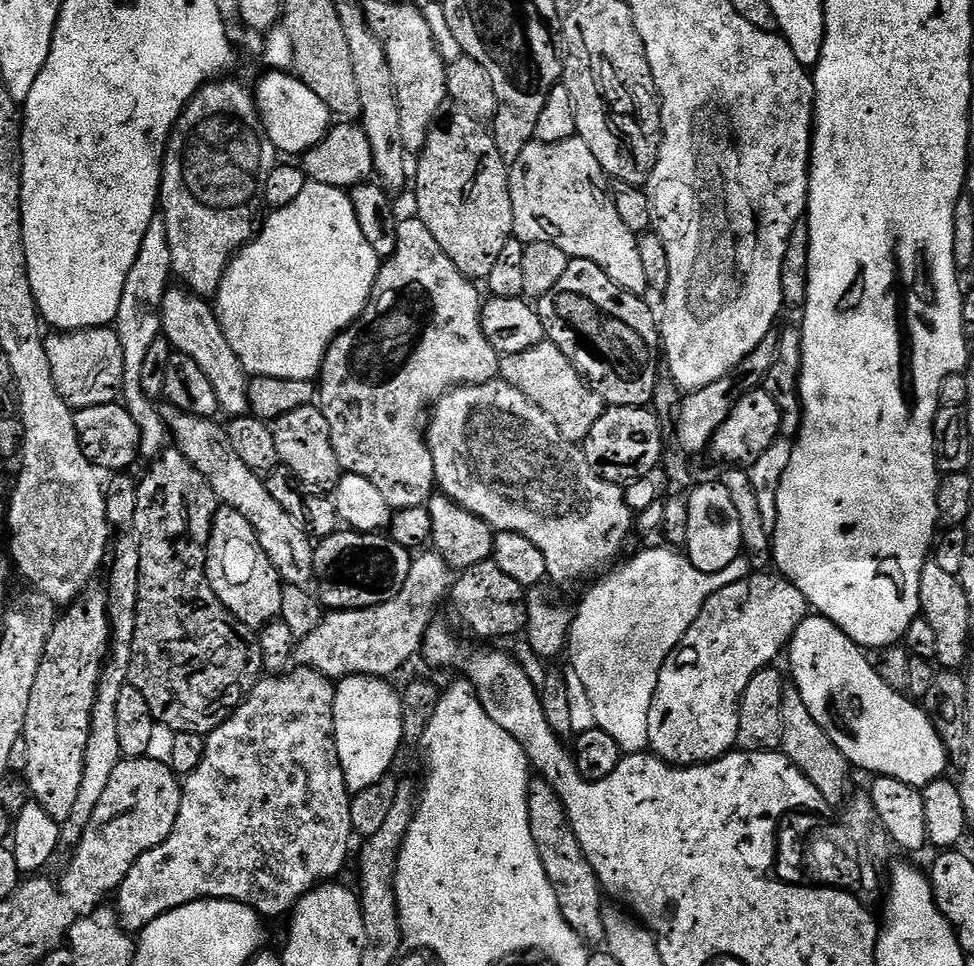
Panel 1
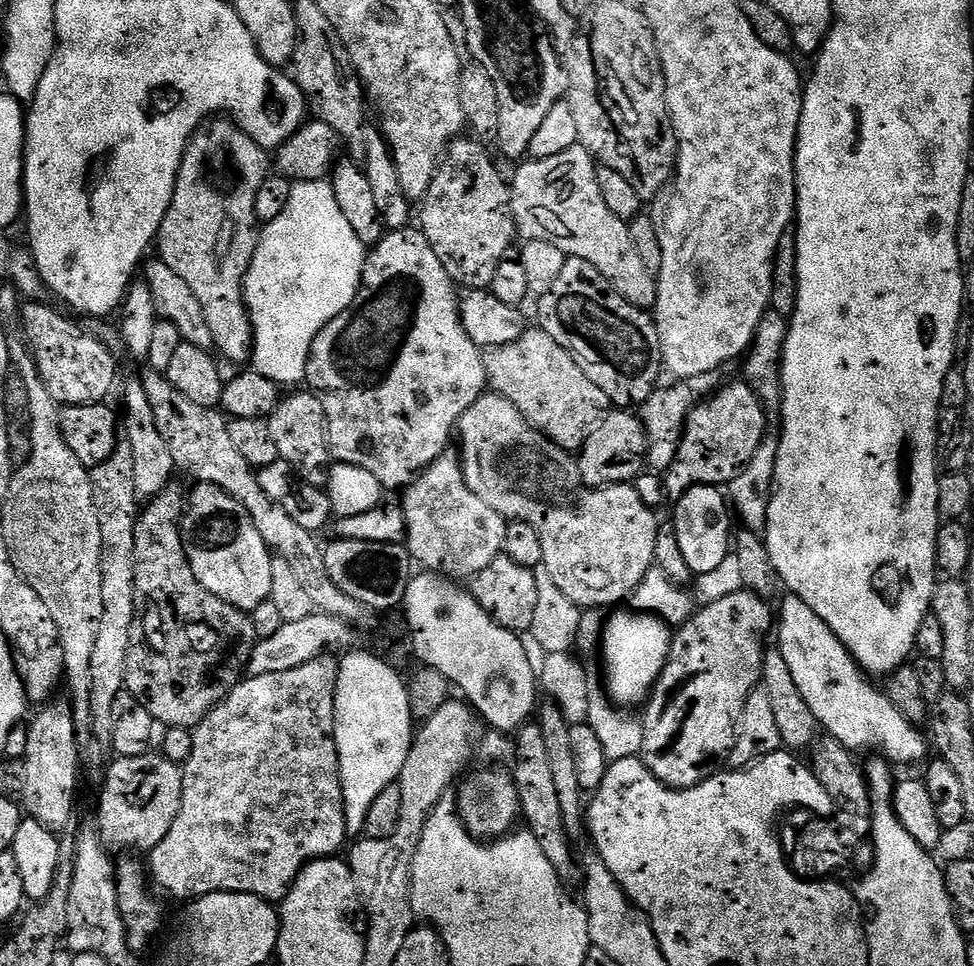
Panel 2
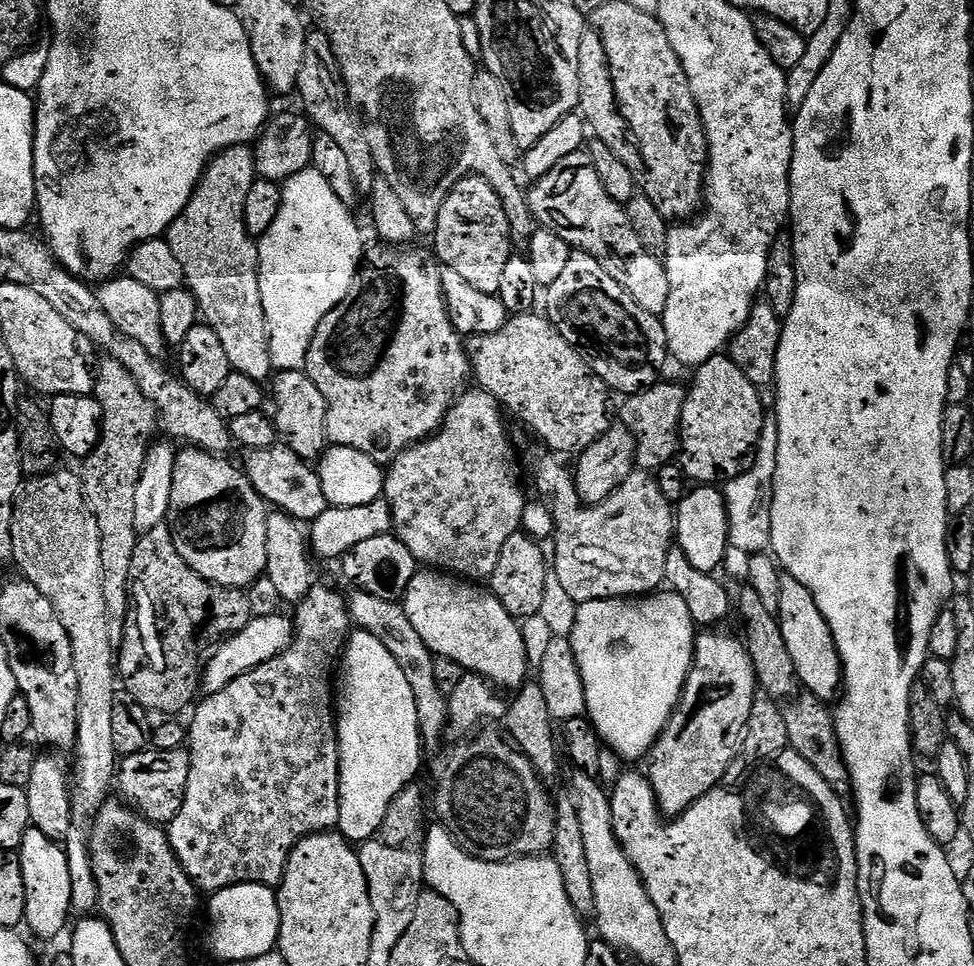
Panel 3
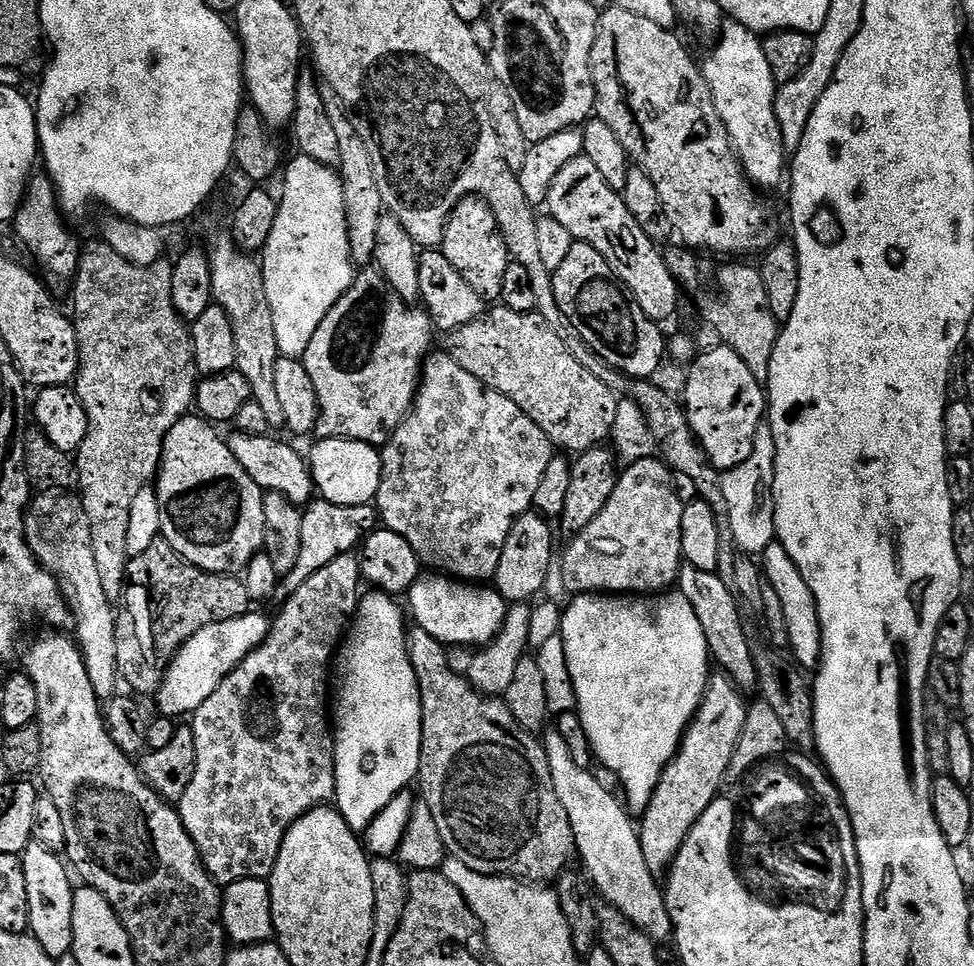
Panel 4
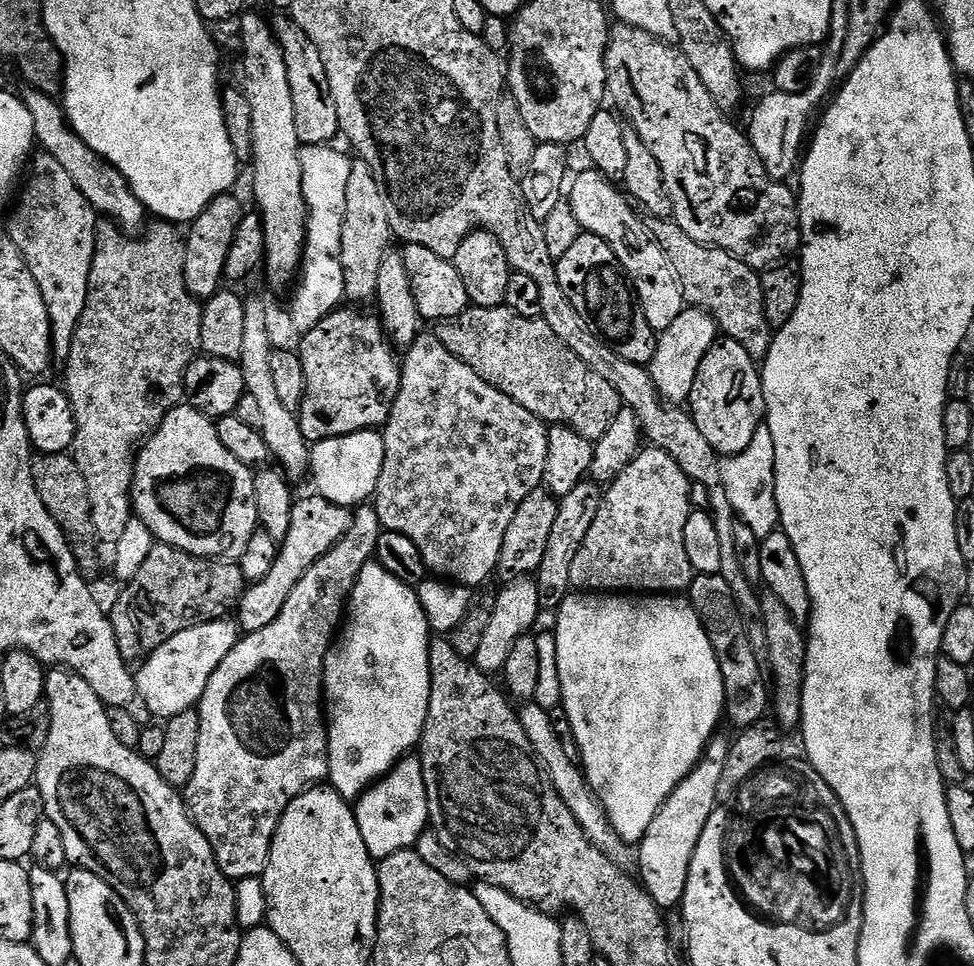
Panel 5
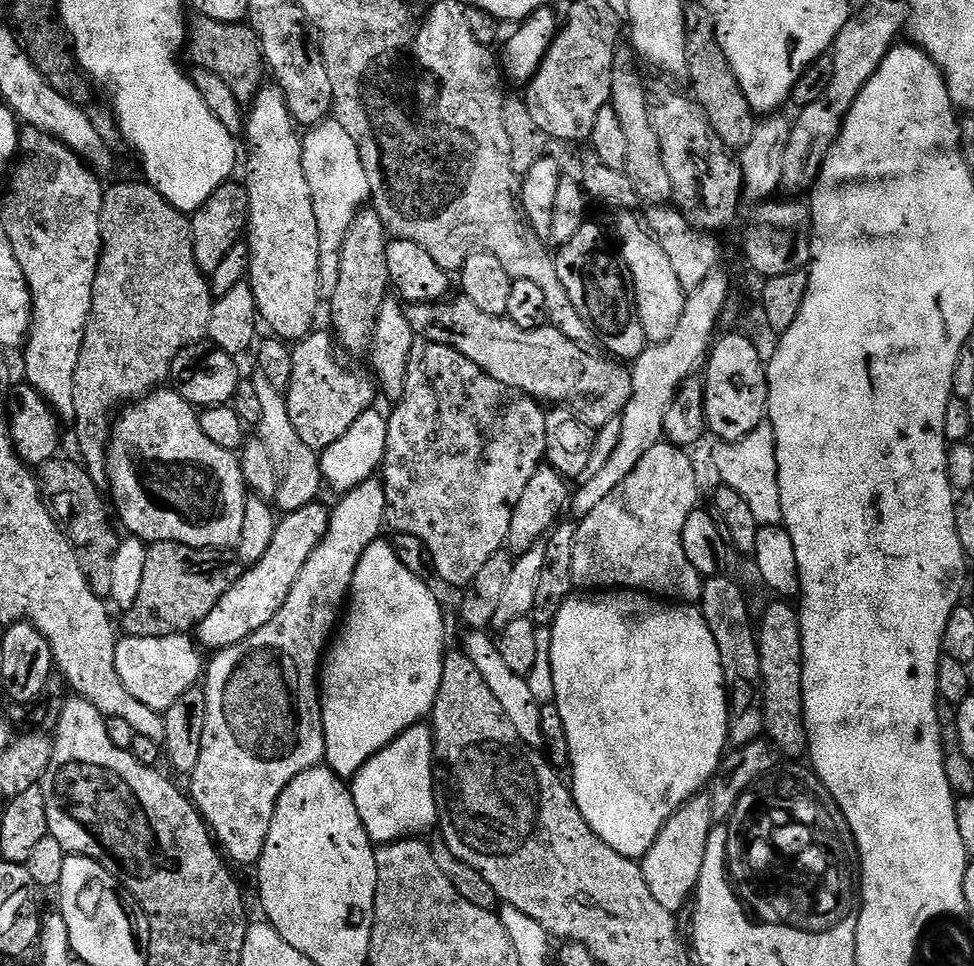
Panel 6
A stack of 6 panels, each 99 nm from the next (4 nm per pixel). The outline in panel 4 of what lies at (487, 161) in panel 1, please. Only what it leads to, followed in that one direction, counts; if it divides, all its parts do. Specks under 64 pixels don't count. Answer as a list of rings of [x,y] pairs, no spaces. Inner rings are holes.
[[[468,196],[462,202],[458,202],[452,217],[444,227],[442,251],[450,266],[454,266],[454,270],[458,270],[462,278],[466,278],[466,283],[485,302],[499,301],[502,294],[502,281],[506,278],[510,257],[496,216],[488,209],[486,201],[478,196]]]

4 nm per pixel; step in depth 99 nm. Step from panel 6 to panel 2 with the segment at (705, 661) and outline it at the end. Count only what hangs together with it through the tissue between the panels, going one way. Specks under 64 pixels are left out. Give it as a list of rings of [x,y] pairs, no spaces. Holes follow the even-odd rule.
[[[639,610],[616,612],[607,617],[602,628],[602,652],[604,648],[604,672],[606,691],[620,706],[643,705],[656,686],[656,679],[672,650],[673,629],[659,616]]]

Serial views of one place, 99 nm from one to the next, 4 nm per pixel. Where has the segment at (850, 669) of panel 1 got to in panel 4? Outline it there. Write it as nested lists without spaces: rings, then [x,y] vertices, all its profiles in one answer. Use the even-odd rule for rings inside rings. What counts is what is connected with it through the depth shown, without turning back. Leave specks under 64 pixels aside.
[[[768,542],[763,545],[763,548],[763,579],[770,586],[774,586],[774,591],[777,592],[778,598],[782,602],[782,614],[786,617],[791,659],[801,669],[815,669],[819,665],[822,655],[822,641],[818,602],[814,602],[814,590],[810,590],[806,578],[802,578],[802,570],[798,570],[798,566],[794,566],[794,558],[790,558],[790,554],[786,554],[786,546],[782,546],[779,542]]]

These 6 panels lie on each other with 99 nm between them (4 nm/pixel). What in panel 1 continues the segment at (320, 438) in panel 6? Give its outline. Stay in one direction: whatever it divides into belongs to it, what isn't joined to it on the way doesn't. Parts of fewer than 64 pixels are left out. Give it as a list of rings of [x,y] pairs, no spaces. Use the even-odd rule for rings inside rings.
[[[419,218],[412,220],[401,219],[396,225],[398,242],[392,256],[387,257],[380,265],[380,273],[376,275],[376,285],[372,287],[372,297],[368,299],[368,305],[364,308],[364,313],[357,318],[352,325],[344,332],[339,332],[334,338],[334,342],[326,350],[324,361],[320,367],[318,377],[318,407],[330,422],[330,442],[334,442],[334,454],[338,454],[338,462],[344,472],[353,472],[368,481],[381,492],[382,498],[386,498],[389,508],[399,510],[402,508],[423,508],[432,499],[437,491],[436,475],[434,474],[434,458],[428,449],[426,439],[426,429],[430,419],[430,409],[442,399],[448,392],[453,392],[456,388],[462,388],[466,384],[485,384],[497,379],[500,375],[500,353],[486,342],[486,334],[482,334],[480,325],[480,306],[482,295],[475,283],[446,258],[446,250],[438,246],[434,234],[426,230],[426,222]]]

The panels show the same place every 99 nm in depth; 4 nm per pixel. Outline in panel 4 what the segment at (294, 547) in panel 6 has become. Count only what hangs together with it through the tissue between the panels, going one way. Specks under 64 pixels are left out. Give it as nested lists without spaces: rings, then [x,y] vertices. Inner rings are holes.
[[[323,498],[313,499],[303,509],[301,549],[297,565],[286,576],[287,591],[291,593],[298,590],[298,586],[302,586],[306,578],[314,578],[314,574],[318,574],[322,566],[330,566],[334,558],[349,555],[363,541],[365,535],[377,527],[377,524],[378,513],[372,504],[338,506]]]

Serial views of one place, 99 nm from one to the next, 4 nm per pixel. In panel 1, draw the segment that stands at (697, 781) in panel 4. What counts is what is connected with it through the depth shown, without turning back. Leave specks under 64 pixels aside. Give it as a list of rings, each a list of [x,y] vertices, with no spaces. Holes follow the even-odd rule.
[[[760,570],[752,574],[756,576],[748,576],[745,580],[736,580],[733,584],[726,585],[725,588],[719,589],[717,587],[713,591],[712,597],[702,606],[698,618],[694,618],[690,630],[686,630],[686,634],[680,639],[676,649],[664,660],[662,670],[658,674],[658,690],[654,690],[654,698],[650,702],[650,714],[648,715],[648,748],[652,755],[657,756],[659,760],[665,760],[667,764],[678,768],[692,768],[696,764],[714,762],[718,758],[728,755],[736,748],[738,718],[740,717],[740,695],[744,693],[746,686],[750,686],[754,674],[758,674],[762,669],[769,667],[773,663],[772,659],[779,652],[781,655],[786,646],[792,643],[794,630],[798,630],[798,626],[810,612],[809,602],[802,594],[802,590],[798,590],[798,586],[794,586],[779,574],[771,576],[770,573],[771,571],[768,570]]]

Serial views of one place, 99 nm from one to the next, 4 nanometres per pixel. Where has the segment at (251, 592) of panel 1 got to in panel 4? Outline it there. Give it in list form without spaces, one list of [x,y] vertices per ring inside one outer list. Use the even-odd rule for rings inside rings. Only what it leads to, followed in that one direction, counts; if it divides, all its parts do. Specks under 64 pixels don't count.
[[[189,414],[172,427],[170,434],[166,434],[160,455],[160,470],[154,481],[160,511],[160,534],[187,564],[203,572],[240,574],[264,547],[265,491],[256,485],[250,474],[246,474],[246,470],[242,470],[242,466],[238,466],[238,458],[230,454],[227,439],[215,431],[219,432],[209,421]]]

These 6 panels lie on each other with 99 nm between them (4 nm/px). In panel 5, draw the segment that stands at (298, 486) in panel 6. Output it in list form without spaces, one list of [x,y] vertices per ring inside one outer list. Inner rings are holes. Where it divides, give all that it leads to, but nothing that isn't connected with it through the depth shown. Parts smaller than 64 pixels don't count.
[[[245,299],[246,331],[242,342],[242,354],[238,361],[244,379],[244,391],[253,396],[258,402],[262,413],[262,426],[260,431],[264,433],[264,441],[269,453],[277,460],[280,472],[289,481],[295,482],[309,475],[312,467],[312,450],[308,439],[300,429],[299,415],[286,410],[286,405],[280,400],[274,386],[272,371],[270,370],[270,354],[274,347],[272,336],[268,333],[268,308],[260,300]]]

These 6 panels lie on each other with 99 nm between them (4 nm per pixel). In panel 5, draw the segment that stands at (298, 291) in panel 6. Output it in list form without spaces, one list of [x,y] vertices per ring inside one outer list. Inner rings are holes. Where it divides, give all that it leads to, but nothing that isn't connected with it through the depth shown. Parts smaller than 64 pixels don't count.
[[[251,10],[245,11],[239,17],[240,36],[244,39],[244,84],[242,83],[242,91],[246,94],[246,102],[250,102],[250,115],[254,125],[254,150],[252,151],[252,163],[250,171],[252,171],[252,192],[256,195],[255,207],[258,209],[264,229],[266,230],[266,250],[264,251],[264,268],[268,272],[268,280],[276,288],[284,288],[288,283],[291,285],[297,279],[298,273],[302,267],[304,258],[304,237],[308,234],[308,207],[304,201],[302,194],[301,180],[301,162],[300,149],[301,144],[298,142],[298,126],[294,126],[294,98],[290,94],[290,74],[286,74],[286,58],[284,57],[284,46],[276,39],[276,34],[271,23],[268,24],[256,12]]]

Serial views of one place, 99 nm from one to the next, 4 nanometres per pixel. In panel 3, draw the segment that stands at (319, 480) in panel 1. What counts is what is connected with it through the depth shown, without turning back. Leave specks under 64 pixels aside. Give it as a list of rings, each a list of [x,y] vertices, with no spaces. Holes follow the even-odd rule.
[[[299,368],[285,372],[277,371],[271,377],[271,384],[270,404],[276,407],[274,419],[277,437],[285,448],[294,450],[294,454],[298,454],[298,458],[309,462],[319,461],[330,444],[326,430],[328,407],[326,406],[326,398],[322,398],[322,390],[318,390],[318,386],[314,386],[307,371]]]

